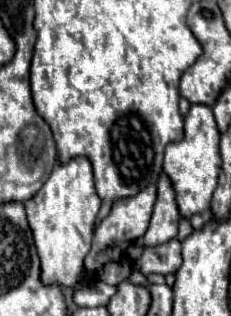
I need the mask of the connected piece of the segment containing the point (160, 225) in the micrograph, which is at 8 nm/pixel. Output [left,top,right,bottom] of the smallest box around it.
[125,173,181,259]

